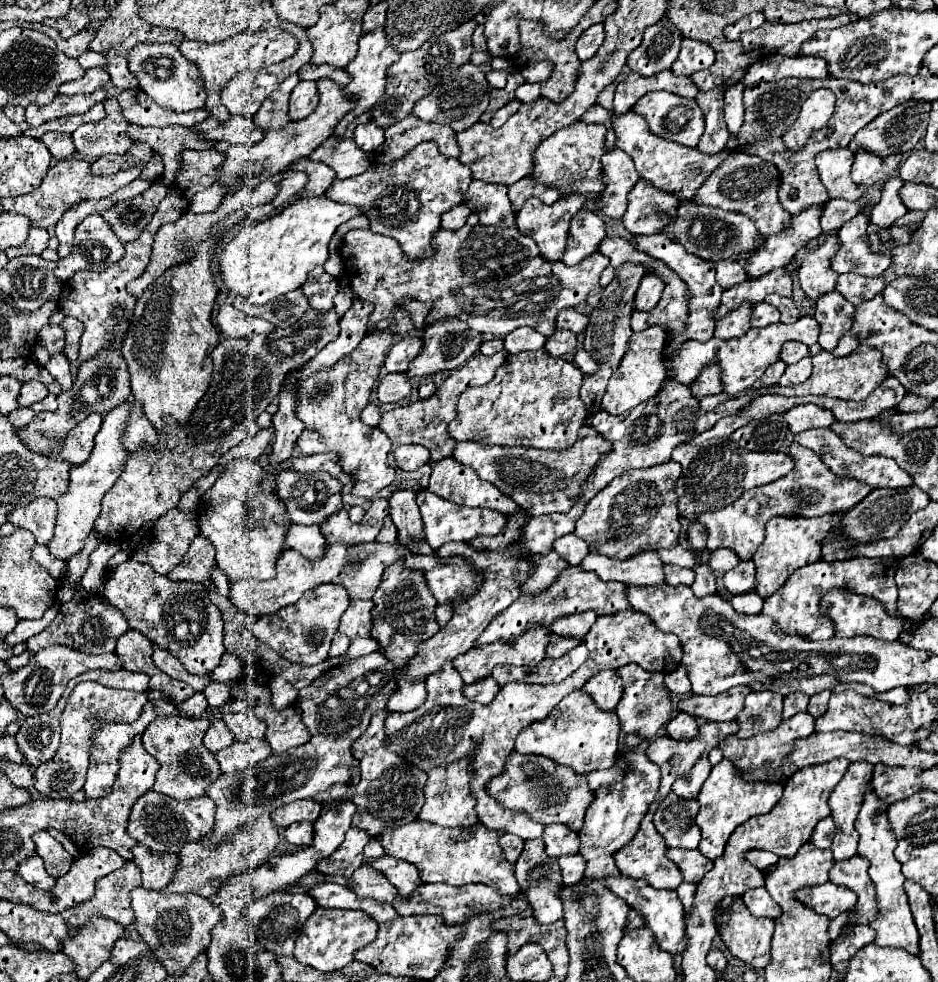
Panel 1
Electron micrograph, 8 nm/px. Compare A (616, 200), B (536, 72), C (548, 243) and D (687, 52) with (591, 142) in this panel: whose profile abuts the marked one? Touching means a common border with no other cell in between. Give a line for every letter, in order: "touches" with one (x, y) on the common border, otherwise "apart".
A: touches (602, 172)
B: apart
C: touches (578, 192)
D: apart

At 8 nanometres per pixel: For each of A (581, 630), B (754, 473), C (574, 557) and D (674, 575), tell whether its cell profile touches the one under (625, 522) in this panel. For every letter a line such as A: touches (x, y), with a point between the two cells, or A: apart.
A: apart
B: touches (675, 485)
C: touches (583, 540)
D: apart

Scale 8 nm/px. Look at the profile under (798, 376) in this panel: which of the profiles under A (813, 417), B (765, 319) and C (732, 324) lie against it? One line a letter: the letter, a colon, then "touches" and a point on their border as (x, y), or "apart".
A: apart
B: apart
C: apart

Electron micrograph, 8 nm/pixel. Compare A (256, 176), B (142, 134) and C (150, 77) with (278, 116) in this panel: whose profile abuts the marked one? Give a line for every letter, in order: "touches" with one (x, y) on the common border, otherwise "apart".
A: touches (278, 127)
B: apart
C: apart

